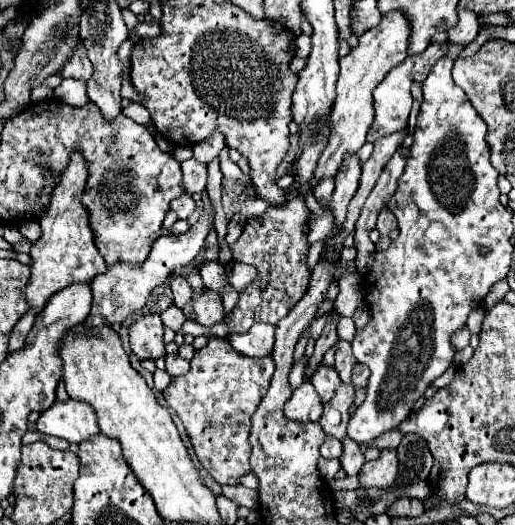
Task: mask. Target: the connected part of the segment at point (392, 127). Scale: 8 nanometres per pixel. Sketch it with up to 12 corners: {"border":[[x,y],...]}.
{"border":[[448,42],[408,56],[374,90],[368,142],[402,132],[412,84],[424,82]]}

